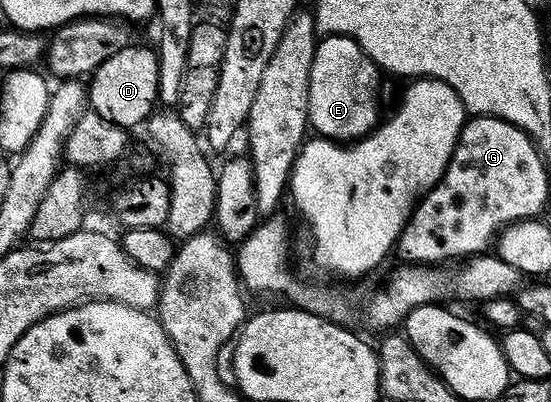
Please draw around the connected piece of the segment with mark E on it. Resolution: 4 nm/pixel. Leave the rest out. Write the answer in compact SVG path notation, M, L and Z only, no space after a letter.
M346 35L318 38L309 74L309 121L318 136L334 141L356 141L378 126L377 90L382 72L367 57L358 40Z

